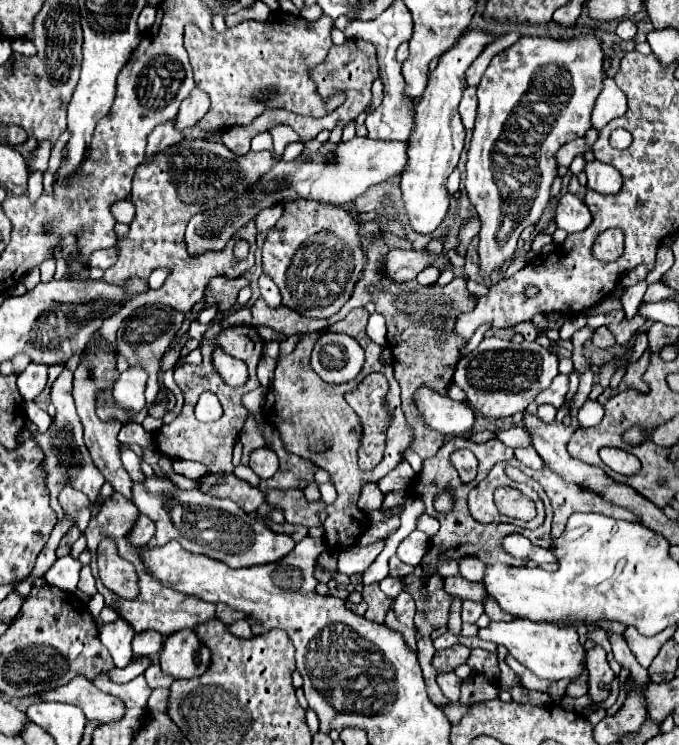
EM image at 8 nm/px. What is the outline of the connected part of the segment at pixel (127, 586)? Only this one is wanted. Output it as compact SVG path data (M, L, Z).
M104 538L98 546L98 574L102 584L120 598L134 600L136 594L140 594L136 568L118 556L116 542L112 542L112 538Z

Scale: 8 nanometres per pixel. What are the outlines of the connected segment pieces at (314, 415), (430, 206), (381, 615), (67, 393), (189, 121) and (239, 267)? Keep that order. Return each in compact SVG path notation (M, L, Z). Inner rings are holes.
M356 308L352 310L344 320L336 322L332 326L332 332L348 332L348 336L352 336L366 352L366 362L362 366L364 372L360 372L356 376L356 380L352 382L346 382L346 384L328 384L324 382L322 378L318 378L318 374L312 370L310 366L310 352L312 352L312 346L314 342L320 338L322 332L310 332L310 334L302 334L302 340L300 344L296 346L294 352L290 352L286 358L280 358L278 360L278 366L276 366L276 376L272 380L272 386L266 394L266 404L264 404L264 418L276 426L276 430L280 432L282 436L282 442L284 442L284 448L286 452L290 454L296 454L304 460L310 460L314 462L316 466L324 468L328 474L330 474L330 482L334 484L336 492L338 492L338 498L334 500L332 506L324 504L322 500L318 502L308 502L304 496L298 496L298 490L296 488L290 488L290 490L270 490L266 492L266 502L274 508L280 508L286 522L294 522L294 524L302 524L306 528L310 526L320 526L324 528L324 538L326 538L326 544L328 548L332 550L344 550L348 546L354 546L356 540L364 534L364 530L370 526L370 520L368 520L368 514L362 512L358 508L358 498L360 498L360 490L364 486L364 482L378 482L380 478L384 478L390 470L394 470L400 462L402 462L402 454L404 450L412 444L414 440L414 432L412 428L408 428L408 422L404 418L404 412L400 408L400 386L398 382L394 380L392 376L392 366L390 364L380 364L380 352L382 352L382 346L374 344L368 336L366 336L366 320L368 320L368 310L366 308ZM372 372L382 372L388 380L390 380L390 392L386 396L386 402L388 406L394 410L394 420L388 428L388 440L386 440L386 454L384 454L384 460L370 472L362 472L356 464L358 456L358 440L360 440L360 428L358 428L358 416L356 412L346 404L346 400L342 398L344 392L350 392L354 390L362 380L364 376L372 374ZM314 426L314 434L316 434L316 440L312 442L318 442L324 438L328 438L328 442L332 444L332 448L326 452L326 454L314 454L308 450L308 430L312 430ZM320 510L326 510L328 512L328 520L326 522L320 522L318 518L318 512Z
M470 26L458 42L440 56L438 66L428 74L428 86L416 106L416 122L412 134L408 136L408 166L402 170L400 188L404 198L404 208L410 220L410 226L416 234L434 232L444 220L450 200L446 190L446 180L460 160L464 148L466 130L458 114L458 102L466 90L466 70L478 58L478 54L496 38L494 32L488 32L480 26Z
M378 584L364 586L361 594L363 601L368 605L364 618L368 618L368 620L372 620L372 622L378 622L378 624L384 624L386 612L392 608L394 598L386 596L384 592L380 592Z
M64 370L56 378L56 382L52 384L50 396L52 396L52 402L56 406L56 420L54 420L54 424L50 426L50 430L46 434L36 434L36 440L40 442L40 446L44 450L44 456L46 456L44 470L48 474L46 482L48 482L48 490L50 490L50 496L52 496L52 508L54 510L60 508L58 500L56 500L56 494L60 492L64 482L70 482L76 490L86 492L86 496L90 498L90 504L94 504L98 500L100 488L104 484L104 476L94 466L94 462L88 454L88 448L84 444L84 438L82 438L82 424L78 420L74 398L72 398L72 372L70 370Z
M194 88L192 94L180 106L180 112L176 116L176 128L182 132L184 128L196 126L196 122L208 112L208 106L210 106L208 94L204 94L200 88Z
M184 140L176 146L170 146L148 158L136 168L132 180L132 202L136 206L136 216L130 224L130 230L118 238L118 262L104 272L104 280L110 284L122 284L130 276L148 278L156 268L172 268L172 274L158 290L148 290L132 298L126 306L122 306L120 314L110 316L102 328L98 330L98 338L104 338L112 350L116 350L116 332L124 318L132 314L132 310L152 302L166 304L178 312L188 312L196 302L202 300L204 286L214 276L236 278L254 266L254 250L256 250L256 226L254 220L240 230L240 238L250 244L250 252L244 260L232 256L234 240L220 254L204 254L204 258L190 258L184 244L184 230L188 220L202 210L210 210L212 206L228 204L238 200L248 186L256 184L260 176L272 168L270 152L248 152L246 156L232 154L220 140Z

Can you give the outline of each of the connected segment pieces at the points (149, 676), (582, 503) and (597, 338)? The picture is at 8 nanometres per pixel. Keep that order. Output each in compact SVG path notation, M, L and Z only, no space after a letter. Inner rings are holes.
M152 664L144 673L146 682L150 684L150 688L170 688L170 684L174 682L174 678L168 678L168 674L162 674L159 664Z
M544 464L542 470L528 470L528 474L540 482L540 486L546 490L552 508L554 508L554 522L552 522L552 538L558 538L564 532L564 526L574 512L602 512L606 516L614 516L628 522L640 522L630 510L620 508L612 502L606 502L602 496L598 496L592 490L578 488L576 484L564 482L556 472Z
M602 326L602 328L598 328L596 332L594 332L594 336L592 336L592 342L598 346L598 348L610 348L610 346L614 346L616 344L616 338L612 336L612 332L606 328L606 326Z

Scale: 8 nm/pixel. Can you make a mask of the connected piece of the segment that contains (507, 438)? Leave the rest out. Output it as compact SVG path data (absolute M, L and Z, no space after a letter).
M518 426L518 428L508 428L508 430L498 430L494 434L496 440L500 440L502 444L510 446L510 448L516 448L516 446L528 446L530 444L530 438L528 434Z

